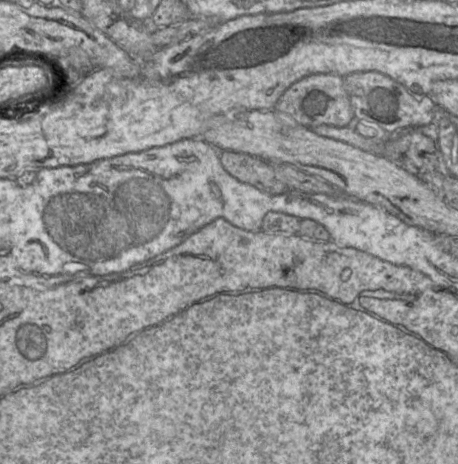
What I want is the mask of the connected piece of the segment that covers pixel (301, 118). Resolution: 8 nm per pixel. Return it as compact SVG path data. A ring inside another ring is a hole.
M317 73L301 78L285 90L273 110L305 127L319 125L346 127L355 122L354 112L344 88L343 77L336 74Z

